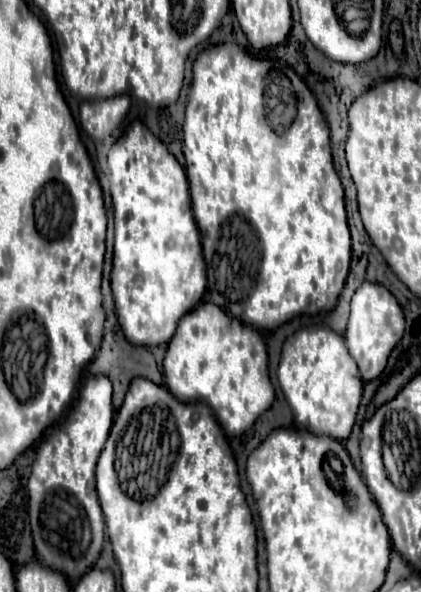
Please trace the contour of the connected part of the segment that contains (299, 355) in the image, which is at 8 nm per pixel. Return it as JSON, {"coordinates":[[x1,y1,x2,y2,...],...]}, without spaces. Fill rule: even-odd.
{"coordinates":[[310,326,286,338,278,366,278,382,298,428,340,442,350,436,364,382,340,334,328,326]]}

